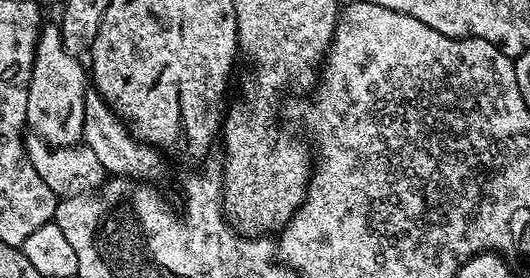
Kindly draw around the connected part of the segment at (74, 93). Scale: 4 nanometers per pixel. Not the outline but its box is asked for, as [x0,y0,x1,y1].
[25,23,91,148]

